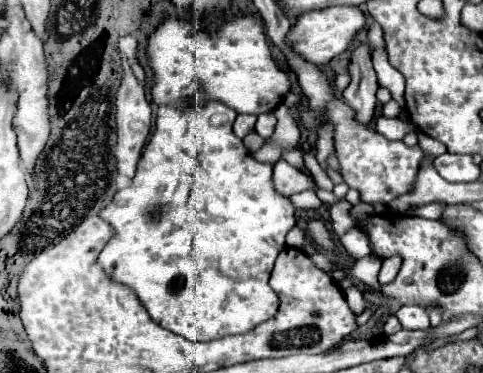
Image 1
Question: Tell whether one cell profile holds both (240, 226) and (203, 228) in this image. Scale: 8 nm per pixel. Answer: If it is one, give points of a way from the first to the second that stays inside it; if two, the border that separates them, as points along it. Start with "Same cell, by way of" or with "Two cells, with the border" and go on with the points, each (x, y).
Same cell, by way of (222, 226)

